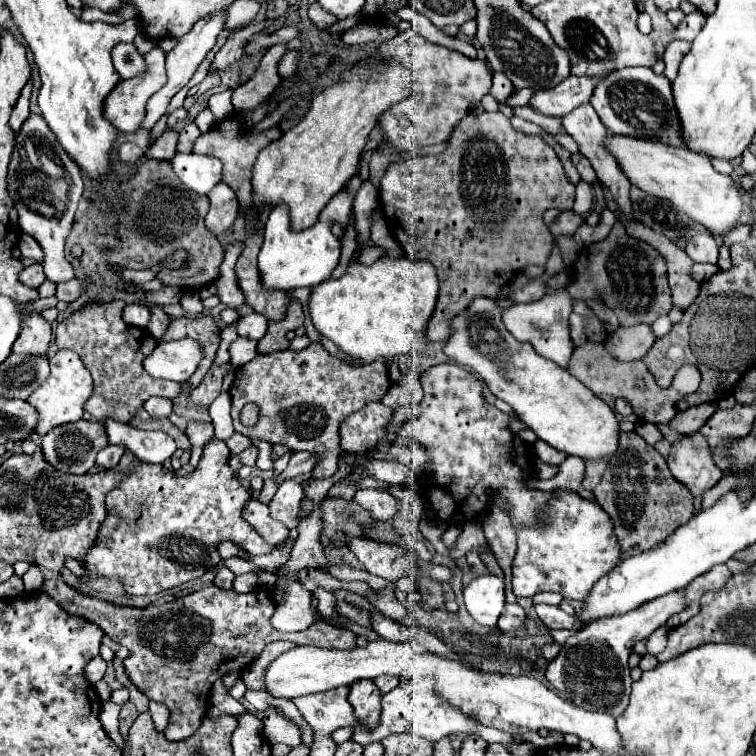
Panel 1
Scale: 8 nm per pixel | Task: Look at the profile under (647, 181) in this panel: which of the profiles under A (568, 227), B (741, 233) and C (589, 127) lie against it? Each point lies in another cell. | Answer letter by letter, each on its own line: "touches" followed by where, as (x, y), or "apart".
A: apart
B: touches (729, 233)
C: touches (617, 160)

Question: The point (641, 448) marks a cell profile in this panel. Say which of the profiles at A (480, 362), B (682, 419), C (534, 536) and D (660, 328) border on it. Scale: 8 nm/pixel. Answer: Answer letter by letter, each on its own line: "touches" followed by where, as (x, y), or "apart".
A: touches (617, 449)
B: apart
C: touches (612, 527)
D: apart

